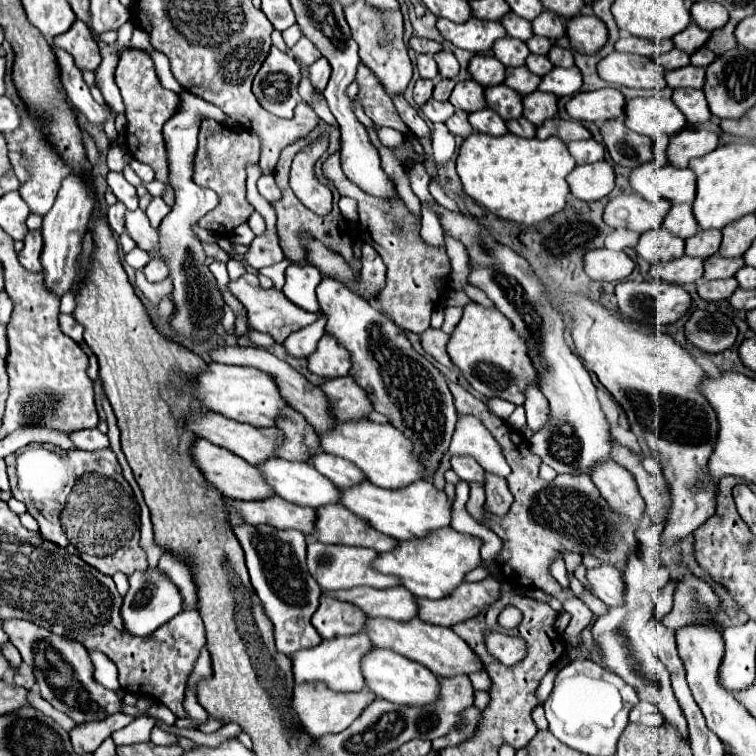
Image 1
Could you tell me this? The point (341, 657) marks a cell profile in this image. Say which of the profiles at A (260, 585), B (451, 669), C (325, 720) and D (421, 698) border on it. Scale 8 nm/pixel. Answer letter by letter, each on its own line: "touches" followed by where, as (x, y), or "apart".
A: touches (306, 648)
B: touches (368, 637)
C: touches (329, 688)
D: touches (360, 667)

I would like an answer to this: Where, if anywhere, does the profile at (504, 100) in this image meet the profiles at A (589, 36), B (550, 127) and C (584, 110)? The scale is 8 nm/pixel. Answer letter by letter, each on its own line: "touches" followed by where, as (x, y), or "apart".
A: apart
B: apart
C: apart

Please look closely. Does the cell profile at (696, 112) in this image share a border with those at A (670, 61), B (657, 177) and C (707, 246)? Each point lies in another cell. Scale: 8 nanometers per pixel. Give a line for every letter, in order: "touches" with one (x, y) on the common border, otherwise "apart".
A: apart
B: apart
C: apart

